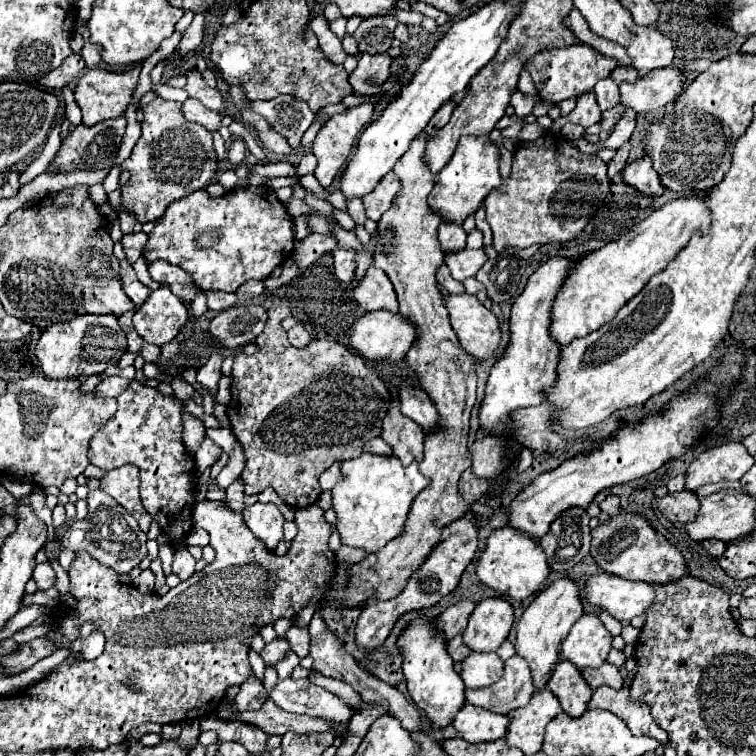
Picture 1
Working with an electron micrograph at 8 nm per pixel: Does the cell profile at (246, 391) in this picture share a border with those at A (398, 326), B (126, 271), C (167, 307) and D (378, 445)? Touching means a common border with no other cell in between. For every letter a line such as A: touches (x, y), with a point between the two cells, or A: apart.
A: touches (356, 353)
B: apart
C: apart
D: touches (369, 440)

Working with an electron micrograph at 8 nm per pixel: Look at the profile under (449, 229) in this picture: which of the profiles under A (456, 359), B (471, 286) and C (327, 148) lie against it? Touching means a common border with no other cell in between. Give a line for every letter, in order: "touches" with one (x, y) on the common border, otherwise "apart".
A: touches (438, 238)
B: apart
C: apart

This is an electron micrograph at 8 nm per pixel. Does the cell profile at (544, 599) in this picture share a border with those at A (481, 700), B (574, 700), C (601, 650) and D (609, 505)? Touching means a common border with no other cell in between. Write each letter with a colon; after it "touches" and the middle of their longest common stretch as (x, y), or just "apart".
A: touches (528, 669)
B: touches (552, 672)
C: touches (567, 634)
D: apart

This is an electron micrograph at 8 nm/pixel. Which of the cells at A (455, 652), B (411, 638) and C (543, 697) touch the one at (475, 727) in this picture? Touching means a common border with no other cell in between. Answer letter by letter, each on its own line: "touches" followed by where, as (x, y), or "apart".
A: apart
B: touches (458, 712)
C: touches (507, 725)

